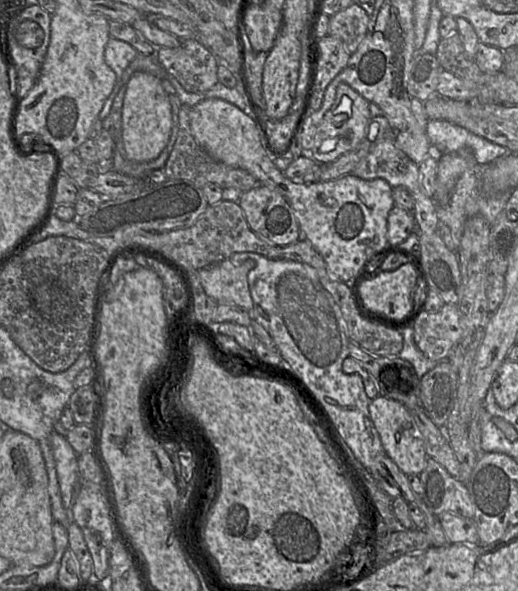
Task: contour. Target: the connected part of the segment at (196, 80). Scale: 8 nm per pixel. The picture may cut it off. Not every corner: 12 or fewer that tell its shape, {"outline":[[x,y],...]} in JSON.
{"outline":[[196,39],[159,48],[163,68],[188,92],[218,83],[220,61]]}

